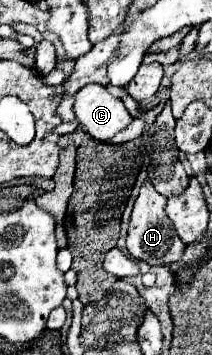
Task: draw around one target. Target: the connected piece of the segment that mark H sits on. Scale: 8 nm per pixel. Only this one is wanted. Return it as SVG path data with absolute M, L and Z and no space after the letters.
M145 181L141 187L141 193L135 201L131 221L129 221L129 235L127 235L127 251L131 257L141 259L149 265L167 265L167 263L177 263L183 253L185 253L185 243L179 239L171 219L165 213L165 203L167 199L155 191L151 181Z

